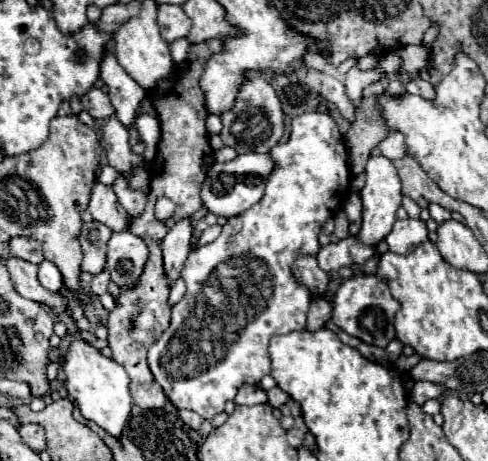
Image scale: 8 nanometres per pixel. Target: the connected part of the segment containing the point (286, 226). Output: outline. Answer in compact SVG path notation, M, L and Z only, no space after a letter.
M304 113L294 117L290 125L292 125L290 139L286 143L276 145L276 149L270 151L270 155L276 161L276 171L272 171L272 175L268 177L264 197L248 211L230 217L214 243L190 251L180 273L180 277L186 281L188 293L178 305L172 307L170 327L148 349L148 367L156 383L164 389L168 401L176 409L190 409L204 419L212 419L214 415L222 413L224 403L236 397L238 387L242 387L244 383L258 385L264 375L272 373L268 347L274 335L306 329L306 313L312 295L308 293L308 289L296 283L296 279L290 273L290 263L296 257L296 251L306 255L318 253L320 249L318 235L322 231L324 221L332 217L338 207L342 207L348 195L346 187L352 177L348 167L348 149L344 143L344 135L336 127L336 121L328 113Z

